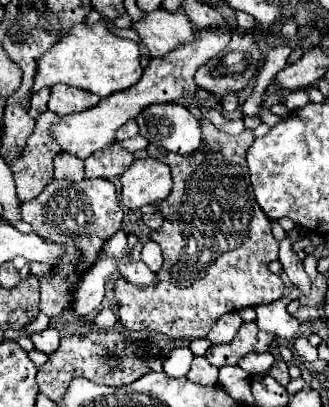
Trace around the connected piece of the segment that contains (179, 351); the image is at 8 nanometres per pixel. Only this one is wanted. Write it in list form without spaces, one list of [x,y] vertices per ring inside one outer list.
[[[179,346],[179,348],[173,348],[167,358],[163,360],[163,368],[165,368],[165,374],[173,376],[173,378],[181,378],[189,372],[189,366],[193,362],[195,354],[191,352],[189,346]]]

